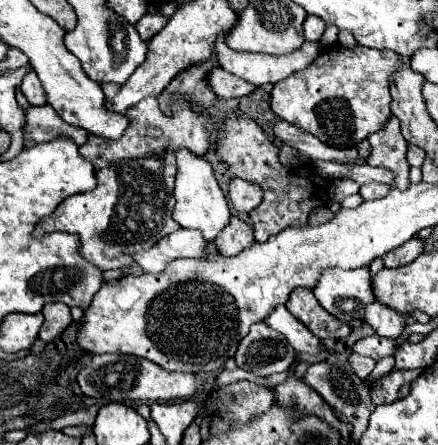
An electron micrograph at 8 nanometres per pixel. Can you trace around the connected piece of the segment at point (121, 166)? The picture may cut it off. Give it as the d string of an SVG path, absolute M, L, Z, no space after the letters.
M149 96L125 112L129 128L119 140L89 134L87 144L79 146L79 152L95 166L97 188L65 198L51 216L37 224L33 238L57 230L75 234L79 236L79 252L85 260L93 262L99 270L115 270L133 264L131 256L135 252L147 250L163 236L179 230L179 224L171 218L175 206L173 182L177 174L175 150L179 146L191 146L191 152L205 156L213 144L211 134L215 136L219 132L227 116L219 108L219 100L207 112L199 112L181 96L171 102L171 112L171 116L163 114L157 96Z

